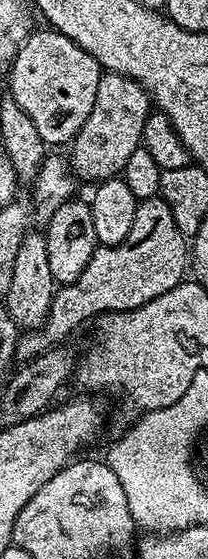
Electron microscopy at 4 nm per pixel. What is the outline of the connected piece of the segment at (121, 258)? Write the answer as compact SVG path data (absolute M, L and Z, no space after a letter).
M161 197L141 200L128 237L114 247L97 247L92 253L92 261L88 261L77 281L55 290L46 324L19 338L17 358L22 361L35 359L43 351L65 344L66 338L90 318L105 316L107 311L137 311L140 305L168 293L183 282L186 259L188 263L188 239L176 229L172 209L168 209Z

